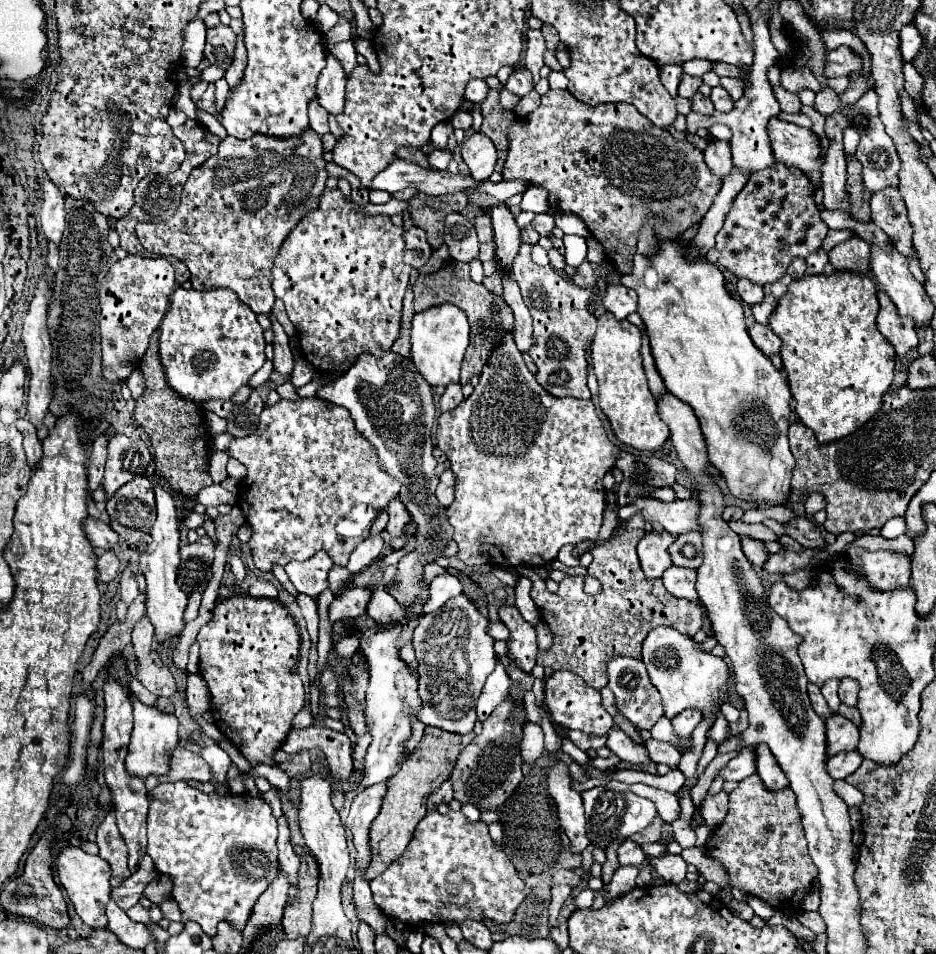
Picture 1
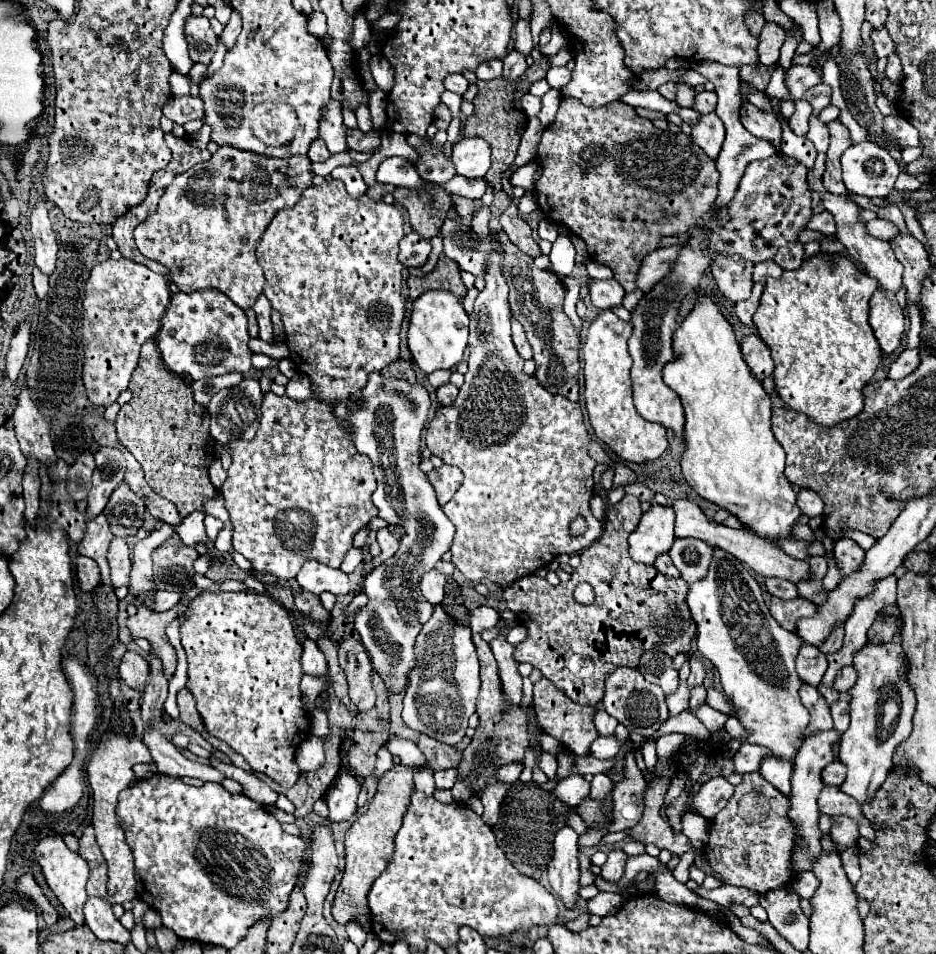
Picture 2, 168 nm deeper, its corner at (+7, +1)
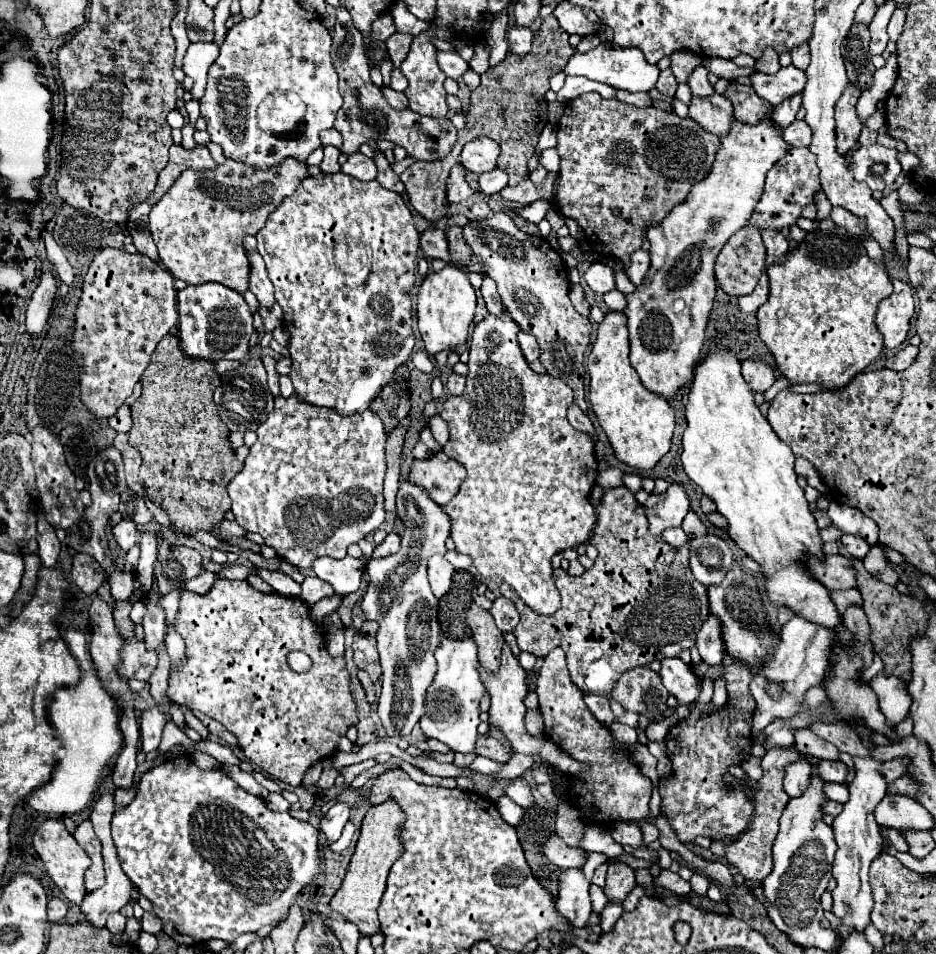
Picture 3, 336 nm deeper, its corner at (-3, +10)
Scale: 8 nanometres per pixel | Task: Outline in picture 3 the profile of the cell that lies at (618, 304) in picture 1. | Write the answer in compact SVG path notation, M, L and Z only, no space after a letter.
M593 262L589 264L589 268L583 274L587 286L597 292L597 294L605 294L609 290L615 288L615 278L613 278L613 270L601 262Z

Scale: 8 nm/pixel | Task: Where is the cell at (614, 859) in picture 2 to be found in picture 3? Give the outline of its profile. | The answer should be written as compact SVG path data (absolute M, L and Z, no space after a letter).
M617 862L609 866L607 872L607 882L605 882L605 896L609 898L609 902L621 902L627 898L627 894L635 888L635 872L631 866Z

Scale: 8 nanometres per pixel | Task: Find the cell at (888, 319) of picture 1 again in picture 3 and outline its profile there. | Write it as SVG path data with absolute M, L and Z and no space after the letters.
M893 280L893 294L879 302L875 314L875 324L885 338L885 348L897 348L905 342L911 316L913 316L911 286L901 280Z

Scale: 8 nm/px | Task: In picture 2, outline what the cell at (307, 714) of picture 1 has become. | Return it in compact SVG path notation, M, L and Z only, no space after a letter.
M303 675L301 695L303 695L303 709L305 709L307 715L315 709L315 701L317 701L319 693L323 691L323 687L325 687L325 681L323 679L313 677L313 675Z

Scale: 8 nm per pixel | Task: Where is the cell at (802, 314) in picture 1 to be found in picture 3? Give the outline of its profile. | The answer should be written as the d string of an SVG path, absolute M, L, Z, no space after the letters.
M813 228L793 250L789 250L783 262L767 268L769 276L769 300L757 310L759 338L771 350L777 360L779 372L793 384L815 382L823 388L841 388L851 382L853 376L863 372L883 350L883 336L875 326L877 304L891 296L891 278L885 272L883 262L871 260L857 236L847 234L843 228L823 232Z

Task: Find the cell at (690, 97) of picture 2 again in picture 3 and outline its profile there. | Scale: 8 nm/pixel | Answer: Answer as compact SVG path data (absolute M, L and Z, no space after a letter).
M687 50L675 52L669 58L671 58L671 72L677 78L677 82L687 82L691 70L701 62L699 56L695 56L695 54L687 52Z

